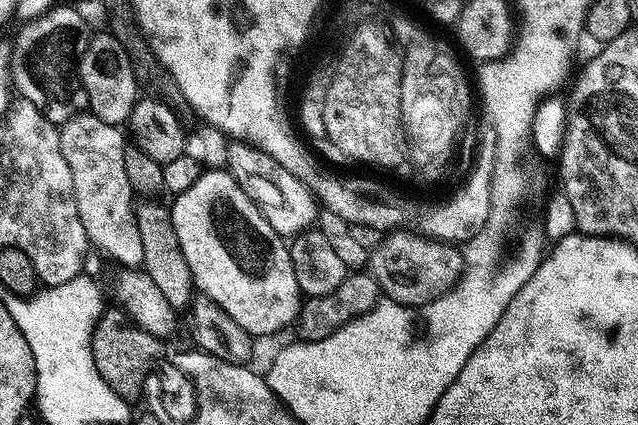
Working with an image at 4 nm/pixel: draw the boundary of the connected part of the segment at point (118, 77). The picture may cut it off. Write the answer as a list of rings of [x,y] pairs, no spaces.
[[[103,31],[89,39],[86,50],[80,56],[80,81],[88,95],[91,115],[102,118],[102,122],[107,124],[124,126],[138,99],[138,81],[122,42],[118,42],[111,31]]]

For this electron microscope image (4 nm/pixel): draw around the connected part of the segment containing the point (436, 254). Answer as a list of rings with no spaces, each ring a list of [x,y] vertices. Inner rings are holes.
[[[388,230],[370,250],[368,268],[387,299],[405,306],[428,303],[453,288],[464,272],[464,258],[455,243],[433,240],[419,231]]]

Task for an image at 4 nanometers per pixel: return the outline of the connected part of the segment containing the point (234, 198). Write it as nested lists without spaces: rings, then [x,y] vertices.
[[[226,170],[201,171],[198,182],[194,182],[194,186],[190,186],[190,190],[175,193],[173,200],[176,201],[170,204],[170,211],[174,222],[174,230],[178,230],[178,246],[182,250],[182,254],[186,254],[186,263],[190,265],[193,285],[203,295],[209,296],[214,302],[218,302],[218,306],[222,306],[222,310],[226,310],[226,314],[230,314],[230,318],[234,318],[234,322],[238,322],[238,326],[242,326],[242,330],[246,330],[248,335],[253,338],[272,336],[275,332],[282,331],[287,324],[288,327],[295,325],[296,317],[300,315],[302,293],[298,286],[298,278],[294,278],[294,262],[288,253],[289,245],[286,243],[285,237],[277,234],[270,226],[270,222],[266,222],[262,210],[258,210],[258,206],[244,193],[242,186],[238,186],[235,178]]]

